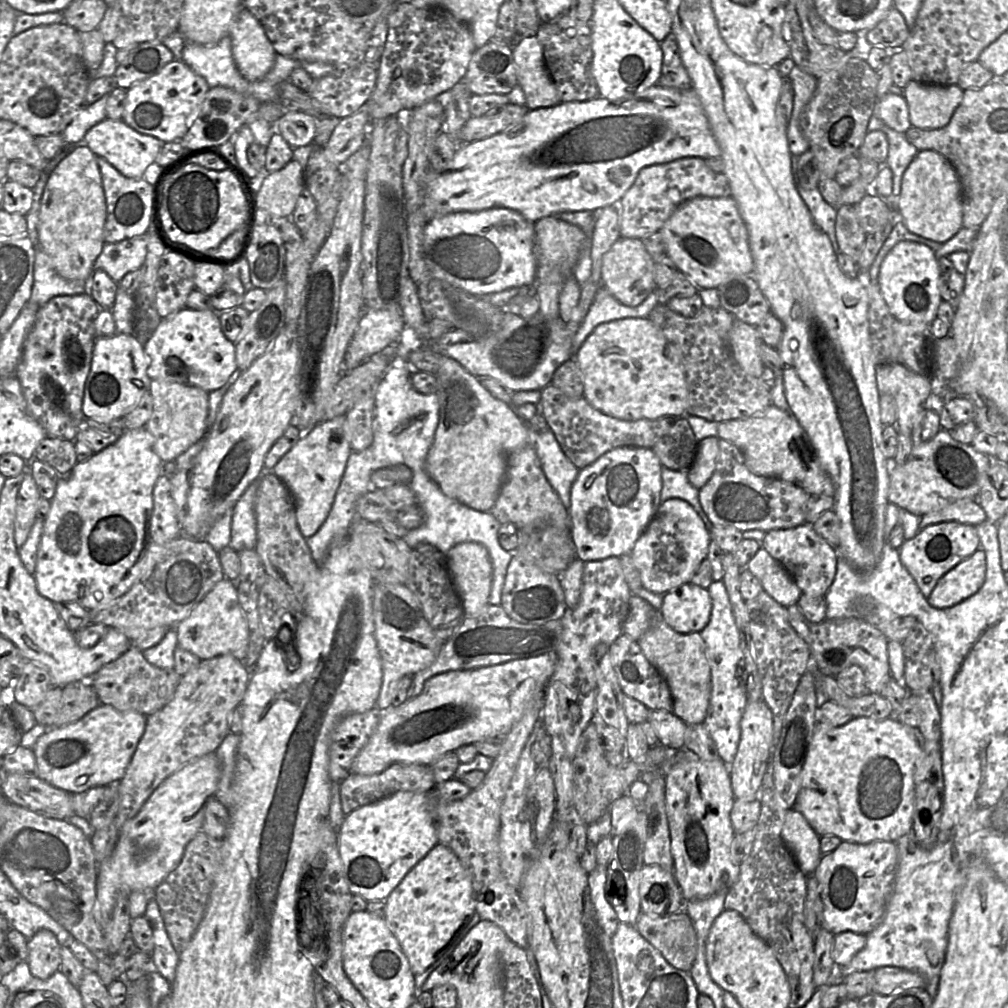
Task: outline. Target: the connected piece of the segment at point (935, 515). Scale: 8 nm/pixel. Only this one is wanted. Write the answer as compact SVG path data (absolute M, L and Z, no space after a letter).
M960 499L950 505L932 511L921 517L920 530L930 524L945 521L955 521L962 524L976 526L987 519L986 513L974 499Z

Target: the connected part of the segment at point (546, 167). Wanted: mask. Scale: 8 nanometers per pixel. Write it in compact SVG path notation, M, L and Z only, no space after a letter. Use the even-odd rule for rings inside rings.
M654 85L642 95L629 99L611 101L597 96L587 101L560 102L555 106L529 110L522 119L508 130L490 137L462 143L457 147L453 160L446 171L435 172L430 169L425 177L424 215L428 221L435 216L462 211L481 211L494 207L503 207L519 212L526 220L535 223L538 219L567 211L596 210L619 202L634 183L639 171L649 165L668 163L684 157L710 158L721 156L702 103L693 87L688 89L667 88Z

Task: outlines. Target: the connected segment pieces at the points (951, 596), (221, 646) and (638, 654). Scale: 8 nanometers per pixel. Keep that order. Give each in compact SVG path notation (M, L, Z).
M978 549L939 579L927 598L931 606L946 609L977 593L986 579L986 554Z
M228 578L219 581L193 609L190 615L175 627L178 643L201 660L230 654L243 660L248 651L248 626L239 603L235 582Z
M622 633L609 646L608 652L620 687L626 696L641 702L649 710L673 713L673 698L669 685L660 671L645 657L637 641Z

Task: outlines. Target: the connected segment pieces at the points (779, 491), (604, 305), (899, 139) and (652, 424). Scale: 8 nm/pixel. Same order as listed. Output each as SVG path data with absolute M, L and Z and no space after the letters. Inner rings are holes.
M718 440L719 453L709 481L699 489L699 502L714 526L733 527L741 532L794 528L805 523L806 503L810 495L800 487L753 474L745 465L742 452L733 444Z
M601 286L594 297L589 311L573 338L573 357L597 325L623 318L647 317L658 305L655 291L638 306L630 307L620 303L605 287Z
M872 115L867 132L876 130L884 132L887 137L888 155L886 163L892 171L893 187L891 195L896 202L900 195L903 174L919 151L907 140L906 134L887 127L875 115Z
M553 384L541 391L539 411L545 417L561 449L568 459L582 470L605 453L619 447L649 448L657 443L673 426L675 417L656 420L624 421L595 409L584 398L570 398Z

